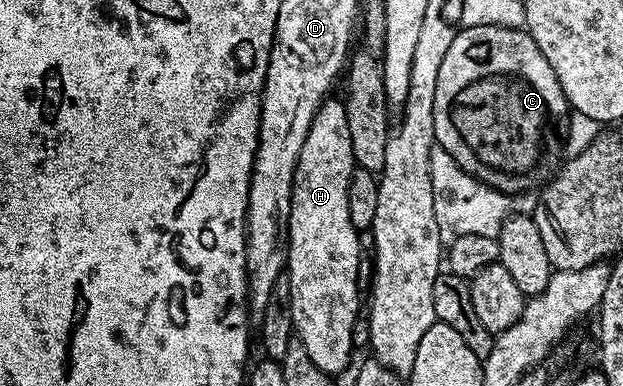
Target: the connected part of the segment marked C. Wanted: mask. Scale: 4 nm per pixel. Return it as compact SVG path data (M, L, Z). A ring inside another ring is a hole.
M475 25L474 27L461 27L454 34L451 46L443 56L443 65L439 65L439 82L435 84L435 143L447 153L451 153L451 157L455 157L457 164L468 175L473 175L482 183L510 197L518 196L523 191L540 188L546 176L554 170L553 162L556 161L557 154L561 151L561 138L569 131L569 115L571 116L571 108L563 93L563 85L559 85L559 77L555 77L555 69L547 65L547 57L539 53L539 45L535 45L528 31L520 26Z

